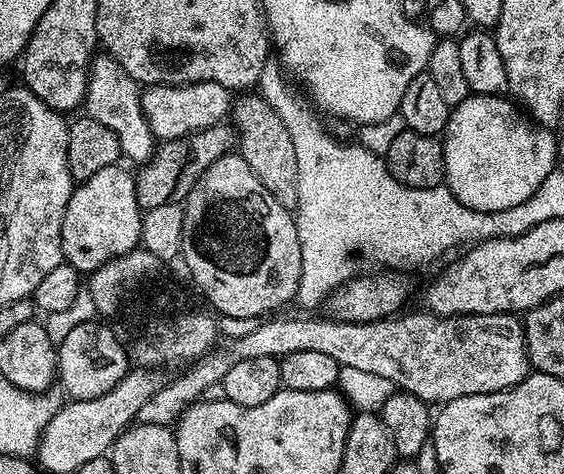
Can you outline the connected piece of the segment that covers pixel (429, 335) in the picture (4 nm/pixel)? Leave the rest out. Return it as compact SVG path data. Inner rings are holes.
M428 310L420 311L406 311L404 314L372 320L366 324L351 324L346 320L332 318L316 320L313 316L281 316L285 314L262 319L254 323L250 327L254 328L246 336L239 337L230 348L206 355L188 367L191 369L183 376L175 380L170 379L167 386L159 390L159 394L151 397L151 402L146 402L137 411L136 423L155 426L176 425L182 414L204 397L207 386L221 383L221 379L225 377L227 370L231 370L231 366L235 366L235 362L243 362L243 358L267 358L268 356L280 358L287 354L295 354L295 350L320 350L322 354L335 358L335 362L339 362L342 368L355 366L359 370L368 370L370 374L380 374L398 389L419 397L430 406L440 406L455 398L467 398L471 394L502 392L523 382L529 375L531 365L525 345L525 326L516 315L496 312L478 316L435 316Z

